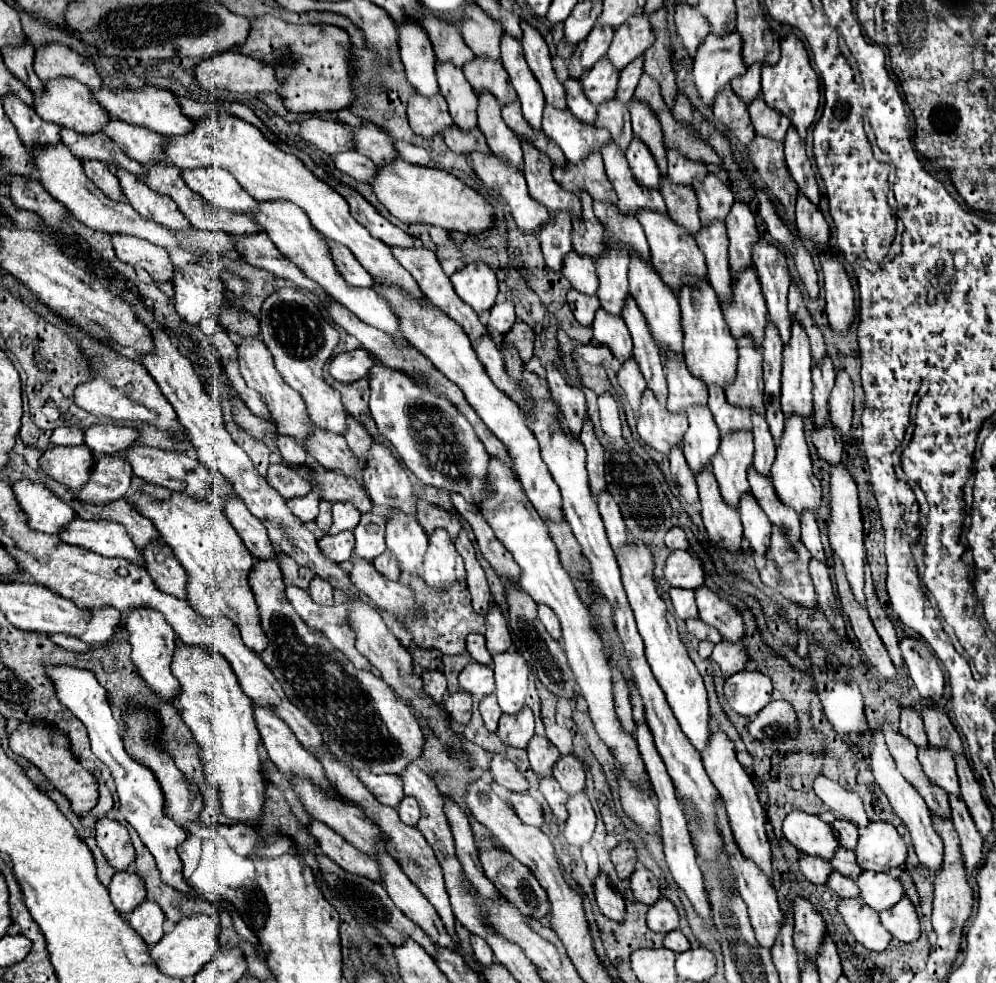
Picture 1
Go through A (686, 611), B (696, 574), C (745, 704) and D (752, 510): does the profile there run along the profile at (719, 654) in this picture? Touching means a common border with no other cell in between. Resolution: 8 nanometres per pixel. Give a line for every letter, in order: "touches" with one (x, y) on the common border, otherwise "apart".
A: apart
B: apart
C: touches (736, 671)
D: apart

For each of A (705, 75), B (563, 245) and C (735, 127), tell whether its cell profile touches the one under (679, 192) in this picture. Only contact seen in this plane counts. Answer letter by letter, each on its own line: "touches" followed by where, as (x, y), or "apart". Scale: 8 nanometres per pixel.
A: apart
B: apart
C: apart

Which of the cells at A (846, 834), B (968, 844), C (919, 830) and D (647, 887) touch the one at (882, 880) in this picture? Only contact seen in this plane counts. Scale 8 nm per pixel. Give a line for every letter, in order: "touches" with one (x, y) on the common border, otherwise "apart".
A: apart
B: apart
C: apart
D: apart

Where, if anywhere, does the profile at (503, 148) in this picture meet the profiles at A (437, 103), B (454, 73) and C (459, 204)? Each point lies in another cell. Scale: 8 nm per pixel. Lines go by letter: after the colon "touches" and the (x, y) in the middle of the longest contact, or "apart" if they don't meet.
A: apart
B: touches (476, 110)
C: apart

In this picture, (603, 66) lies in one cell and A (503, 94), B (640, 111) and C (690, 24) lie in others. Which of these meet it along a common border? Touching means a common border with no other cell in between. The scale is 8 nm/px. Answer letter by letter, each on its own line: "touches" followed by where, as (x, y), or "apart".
A: apart
B: apart
C: apart

